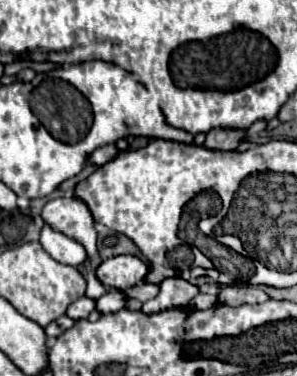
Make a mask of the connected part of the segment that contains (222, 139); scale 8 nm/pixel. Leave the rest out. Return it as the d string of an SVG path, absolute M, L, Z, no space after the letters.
M212 129L204 141L206 149L212 151L234 151L244 137L244 131L232 131L232 129Z

